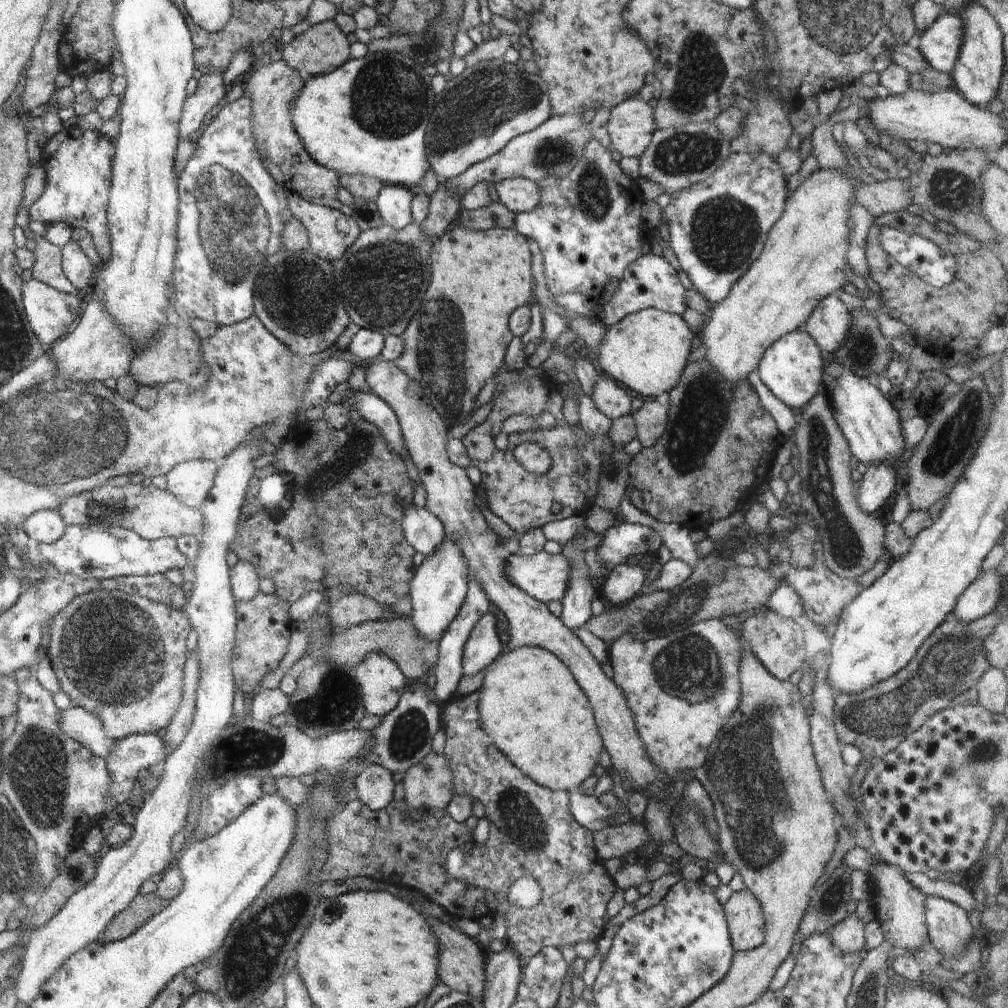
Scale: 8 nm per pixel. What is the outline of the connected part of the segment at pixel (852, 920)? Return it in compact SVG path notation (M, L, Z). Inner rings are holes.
M856 916L842 919L829 933L832 945L844 952L863 952L867 947L864 938L864 923Z

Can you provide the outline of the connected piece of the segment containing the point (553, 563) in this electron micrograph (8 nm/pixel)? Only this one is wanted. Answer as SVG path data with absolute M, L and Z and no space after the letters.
M541 551L532 557L515 554L510 555L505 560L507 578L509 581L514 582L525 594L542 603L554 600L562 601L568 589L572 573L572 564L563 553L554 555Z

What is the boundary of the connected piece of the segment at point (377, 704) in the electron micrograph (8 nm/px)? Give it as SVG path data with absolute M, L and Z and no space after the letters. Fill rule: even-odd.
M377 653L366 655L365 660L357 664L355 677L362 689L362 704L367 711L366 714L371 716L387 716L398 705L400 696L407 685L407 679L398 666L384 655Z

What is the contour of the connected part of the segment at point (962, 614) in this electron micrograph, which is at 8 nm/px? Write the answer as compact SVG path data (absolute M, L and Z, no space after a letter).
M994 570L978 576L964 592L958 597L953 608L954 618L960 622L972 622L977 618L994 612L1002 596L1002 584L996 578Z

